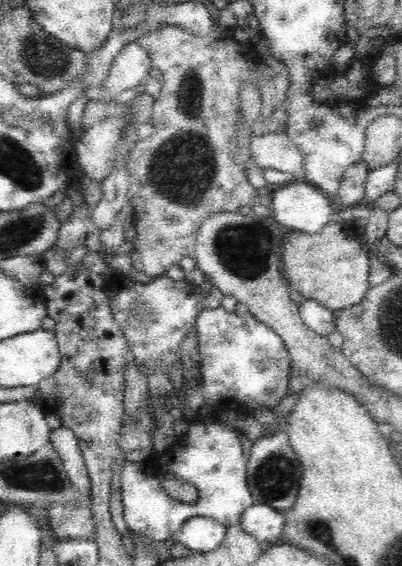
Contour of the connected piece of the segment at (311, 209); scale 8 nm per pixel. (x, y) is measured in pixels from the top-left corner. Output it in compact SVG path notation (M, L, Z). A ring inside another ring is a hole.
M293 179L271 193L271 215L287 229L317 233L333 217L331 200L307 181Z

